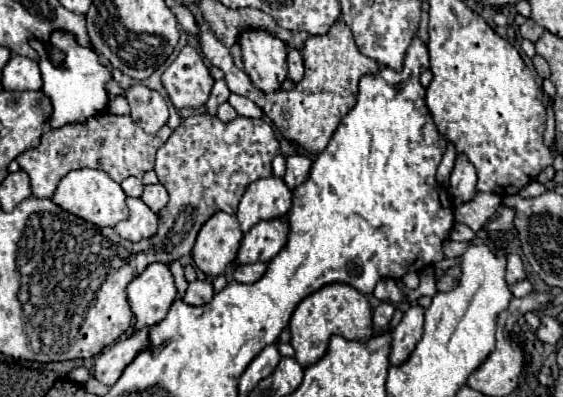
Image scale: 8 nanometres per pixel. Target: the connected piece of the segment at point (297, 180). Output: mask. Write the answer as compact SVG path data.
M292 154L292 156L286 158L286 162L288 162L288 168L286 168L284 180L294 190L294 188L298 188L308 178L312 160L308 156L304 156L304 154Z

